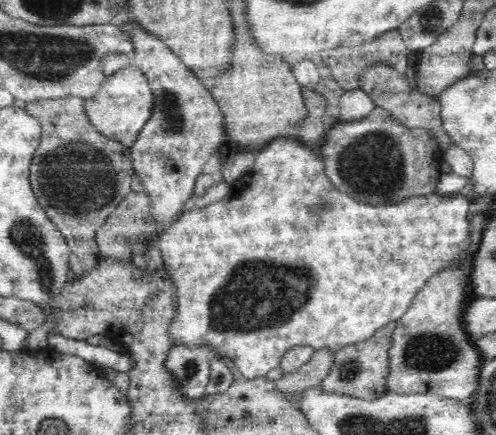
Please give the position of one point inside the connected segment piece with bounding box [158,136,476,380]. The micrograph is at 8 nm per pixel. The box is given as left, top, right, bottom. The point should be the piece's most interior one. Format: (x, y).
(230, 263)

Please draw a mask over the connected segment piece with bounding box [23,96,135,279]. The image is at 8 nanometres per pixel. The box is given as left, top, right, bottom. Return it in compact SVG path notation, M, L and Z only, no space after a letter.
M62 96L52 100L34 100L23 105L26 112L39 120L41 140L30 167L32 190L38 202L59 228L70 250L70 265L76 279L93 272L102 257L95 235L132 192L135 176L132 159L124 156L121 142L100 134L90 123L84 99Z

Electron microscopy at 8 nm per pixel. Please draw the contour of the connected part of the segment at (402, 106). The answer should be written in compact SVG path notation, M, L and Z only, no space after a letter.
M376 63L361 70L358 78L360 81L359 89L368 94L376 107L382 107L390 111L394 119L399 120L400 123L408 128L428 129L428 132L430 132L431 136L434 136L438 147L442 151L445 151L453 143L448 133L444 130L443 122L441 121L441 104L439 99L412 89L404 73L384 65L384 63Z

